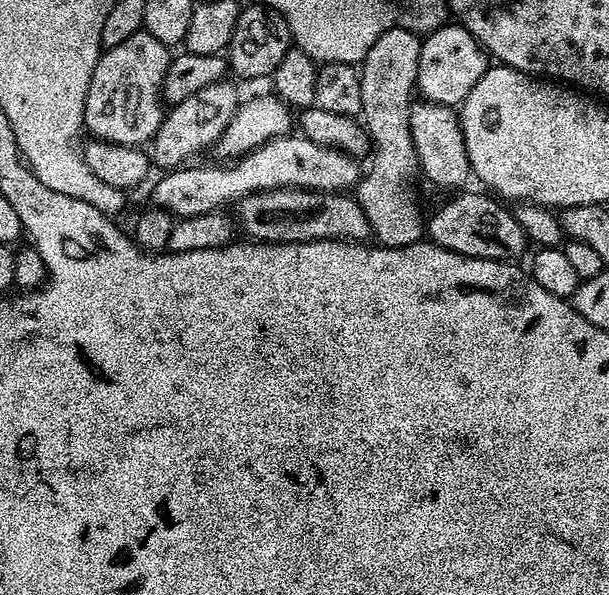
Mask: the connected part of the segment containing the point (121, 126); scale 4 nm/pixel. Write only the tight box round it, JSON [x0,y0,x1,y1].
[84,30,172,146]

